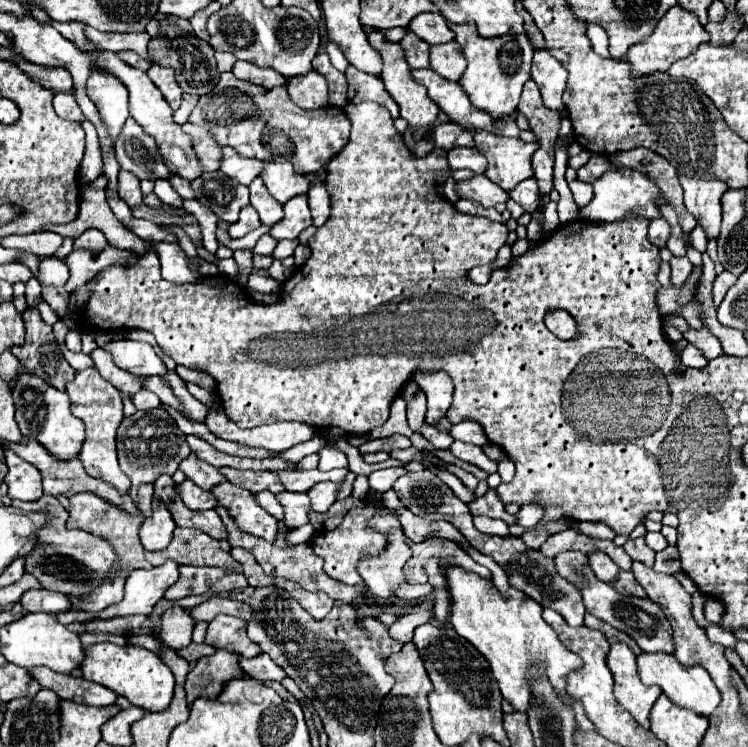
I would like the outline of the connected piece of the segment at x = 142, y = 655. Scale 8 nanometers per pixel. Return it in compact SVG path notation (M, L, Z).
M97 643L97 645L91 645L85 649L85 659L81 663L81 673L85 679L89 681L95 681L111 691L115 691L117 695L123 695L127 697L133 705L139 705L143 707L145 711L163 711L165 707L169 707L171 699L173 699L173 675L171 675L171 669L159 659L157 653L151 653L143 647L135 647L135 645L123 645L123 647L117 647L113 643Z

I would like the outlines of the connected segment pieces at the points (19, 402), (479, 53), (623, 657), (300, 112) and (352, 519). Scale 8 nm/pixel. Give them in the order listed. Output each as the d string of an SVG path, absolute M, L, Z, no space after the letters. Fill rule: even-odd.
M21 371L13 385L13 399L17 409L15 421L23 437L35 439L59 461L67 461L79 455L85 439L85 425L81 419L77 419L71 413L67 393L57 391L49 383L43 383L43 379L39 379L37 375L29 375L27 371Z
M473 21L463 23L449 23L449 29L455 31L455 41L461 45L463 55L469 61L469 67L465 75L461 77L459 85L465 89L469 99L475 99L475 107L487 111L495 119L503 115L515 113L521 97L523 85L531 79L531 59L533 49L529 45L529 39L525 35L503 35L503 37L491 37L485 39L477 33L477 27Z
M611 643L607 665L615 679L615 699L635 717L639 725L649 729L649 711L661 695L661 687L647 687L641 683L635 653L627 647L627 643Z
M221 73L215 89L199 99L189 123L207 127L221 145L237 149L243 157L275 163L289 161L301 175L327 165L347 145L351 131L351 123L339 107L335 107L335 115L331 115L329 107L305 111L289 99L285 87L265 91L259 85L237 79L233 73Z
M371 503L369 507L353 507L343 523L335 529L335 531L329 531L329 533L323 533L323 535L317 535L311 543L313 551L317 557L321 557L325 561L323 565L323 571L341 581L341 583L347 583L347 585L355 585L355 583L363 583L363 579L359 577L357 573L357 561L361 559L361 555L377 555L381 553L385 547L387 547L387 537L385 535L379 535L377 531L371 531L371 527L367 527L367 519L375 515L375 505Z

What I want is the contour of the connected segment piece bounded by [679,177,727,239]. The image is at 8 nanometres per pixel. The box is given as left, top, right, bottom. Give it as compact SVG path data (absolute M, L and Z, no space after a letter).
M679 177L685 191L685 207L705 229L707 239L719 237L721 227L721 195L727 191L723 181L699 181L691 177Z

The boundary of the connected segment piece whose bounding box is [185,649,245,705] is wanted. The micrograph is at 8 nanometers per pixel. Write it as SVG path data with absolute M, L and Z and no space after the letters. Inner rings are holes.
M219 649L215 655L201 657L193 671L187 675L185 691L187 691L187 703L191 705L197 697L217 697L223 689L223 683L235 677L243 677L245 673L241 667L237 667L237 655Z

